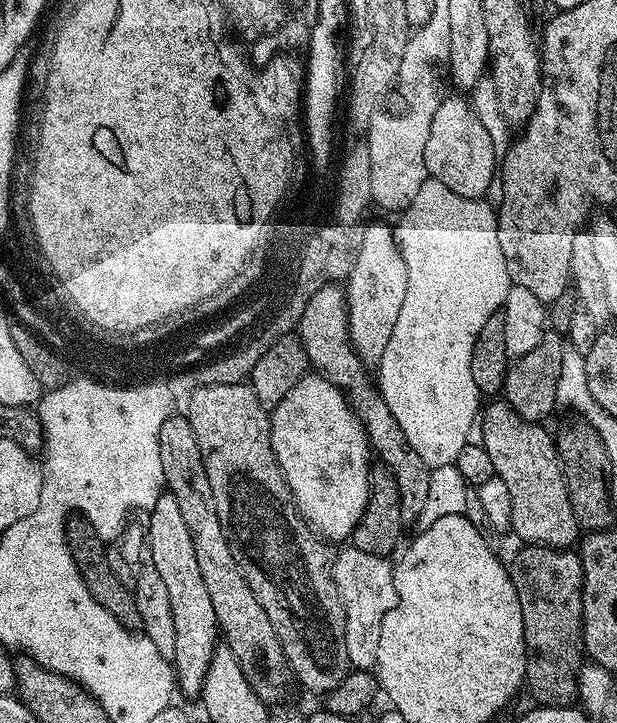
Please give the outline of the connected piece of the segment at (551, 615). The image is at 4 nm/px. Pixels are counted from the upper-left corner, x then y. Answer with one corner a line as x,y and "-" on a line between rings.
529,544
521,547
521,552
513,558
512,564
507,565
508,577
514,582
514,590
518,594
518,606
522,606
522,630
524,631
524,646
528,661
526,662
526,688
532,691
532,696
537,705
540,706
568,706
577,699
576,677
582,667
582,640
579,635
564,636
564,632
572,632
581,627
580,615
582,614
582,594
584,593
584,571
579,555
575,551
562,548
542,548
538,544

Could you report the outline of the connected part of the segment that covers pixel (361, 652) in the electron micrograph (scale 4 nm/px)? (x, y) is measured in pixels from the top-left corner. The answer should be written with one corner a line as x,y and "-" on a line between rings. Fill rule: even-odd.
351,546
335,553
332,561
332,577
346,610
346,654
349,665
356,670
375,669
378,658
378,638
382,634
382,622
388,611
396,605
394,564
391,559
378,554
366,554

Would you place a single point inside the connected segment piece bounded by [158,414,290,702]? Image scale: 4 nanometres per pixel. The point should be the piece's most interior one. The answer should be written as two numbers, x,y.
242,624

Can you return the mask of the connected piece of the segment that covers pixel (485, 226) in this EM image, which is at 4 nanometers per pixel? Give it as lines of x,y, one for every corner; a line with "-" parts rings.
429,178
399,218
401,218
400,225
395,225
394,235
396,247
400,249
400,257
406,266
406,298
402,302
402,311
398,314
398,322
394,322
394,334
390,334
390,342
386,342
386,350
382,350
382,358
378,362
378,369
380,368
378,387
380,393
384,395
386,406
390,406
390,414
394,414
398,426
402,426
402,434
406,434
406,442
410,442
410,446
414,446
414,454
418,454
418,458
422,458
422,462
426,462
426,466
431,470
456,463
458,454
462,454
462,446
467,445
467,434
471,424
476,422
481,415
482,393
478,390
478,386
474,386
474,374
470,374
470,358
474,354
474,342
478,338
482,326
486,326
489,318
497,315
503,309
504,299
513,283
506,270
506,258
502,258
502,246
498,246
496,208
489,205
484,198
471,200
465,196
459,196
442,182

